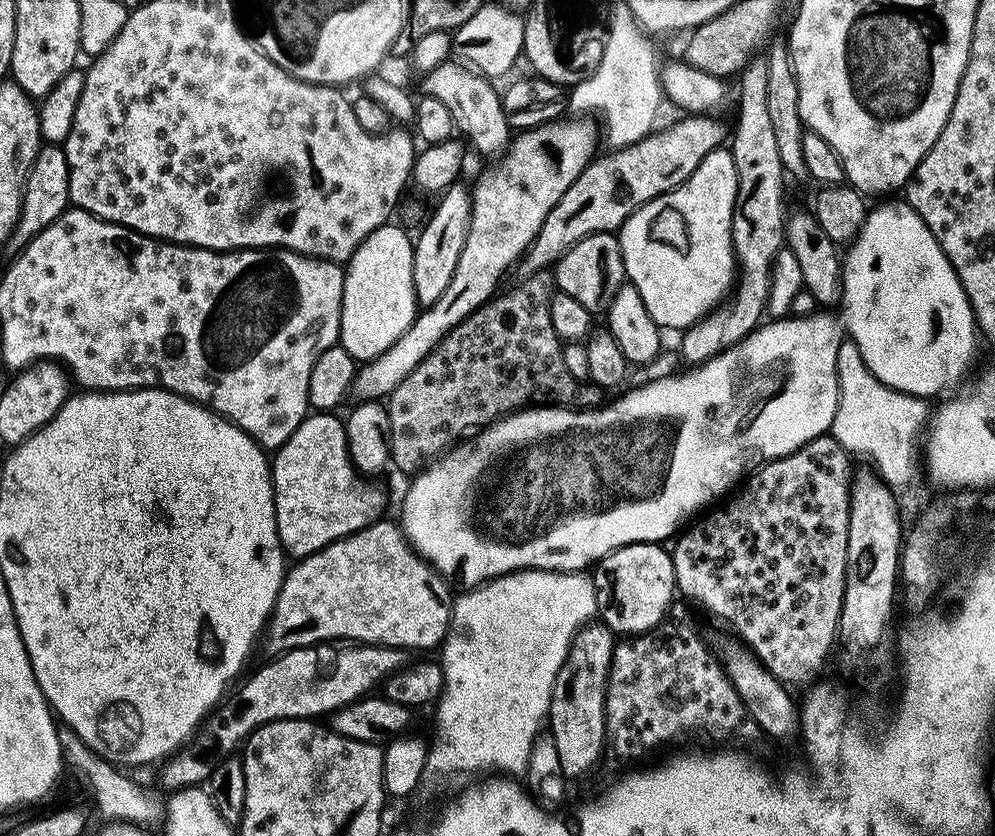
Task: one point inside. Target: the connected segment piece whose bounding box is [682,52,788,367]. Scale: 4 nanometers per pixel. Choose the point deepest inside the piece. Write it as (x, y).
(759, 228)

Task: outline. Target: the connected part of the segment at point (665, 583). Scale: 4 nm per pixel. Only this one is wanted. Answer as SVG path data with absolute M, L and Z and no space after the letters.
M631 544L617 552L611 552L595 569L594 591L598 598L599 619L611 632L615 632L617 637L635 638L652 632L667 621L673 611L672 599L677 599L678 596L671 551L658 544Z

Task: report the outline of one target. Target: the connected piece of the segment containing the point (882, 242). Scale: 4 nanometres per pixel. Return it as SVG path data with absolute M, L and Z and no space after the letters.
M900 202L900 204L884 204L881 208L873 207L868 213L868 220L862 226L858 238L853 240L847 249L842 263L844 265L844 295L842 297L844 328L849 332L847 335L860 347L866 366L877 376L878 381L895 389L920 390L916 388L956 388L967 378L968 371L976 360L976 336L978 338L976 311L972 309L970 298L954 266L950 266L942 246L936 241L926 222L922 222L922 218L910 205Z

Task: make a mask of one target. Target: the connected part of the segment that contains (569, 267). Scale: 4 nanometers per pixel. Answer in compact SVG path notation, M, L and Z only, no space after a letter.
M603 232L578 242L560 259L559 264L555 265L554 275L556 287L560 292L570 294L570 298L582 302L582 306L586 306L590 313L607 313L618 290L626 287L628 279L619 235Z

